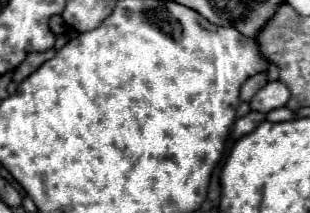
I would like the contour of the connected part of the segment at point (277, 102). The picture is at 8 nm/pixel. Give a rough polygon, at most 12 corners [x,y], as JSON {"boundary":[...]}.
{"boundary":[[273,81],[255,93],[251,109],[269,113],[285,107],[289,89]]}

